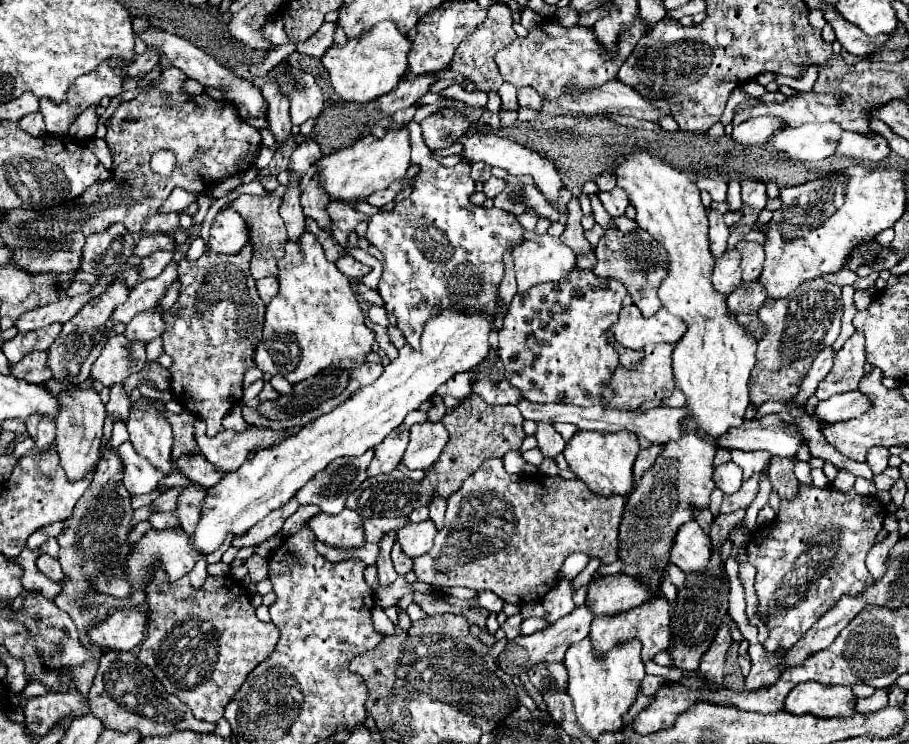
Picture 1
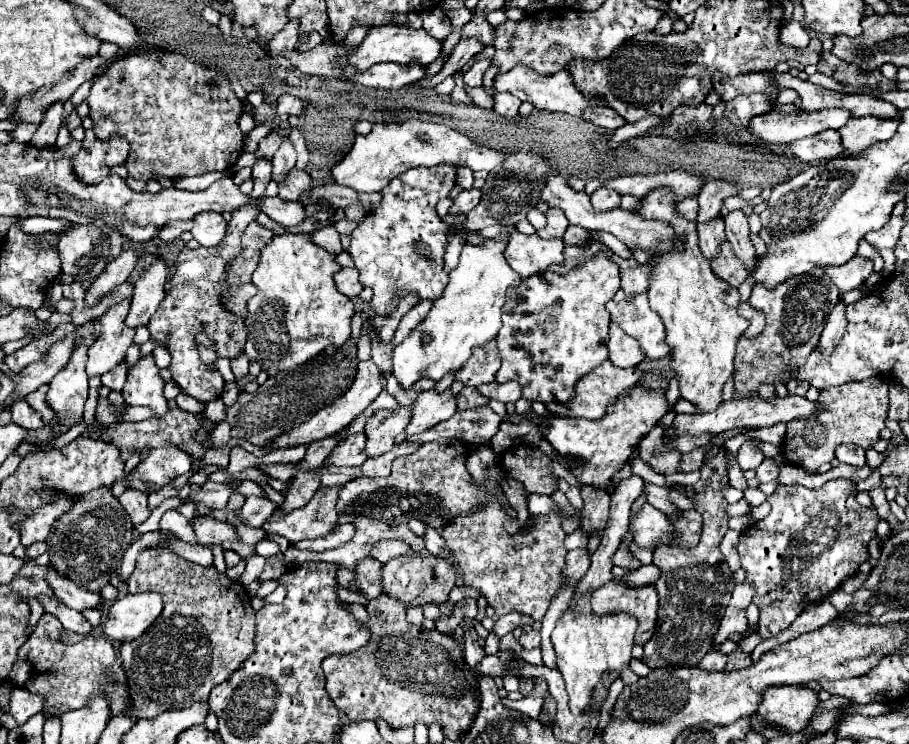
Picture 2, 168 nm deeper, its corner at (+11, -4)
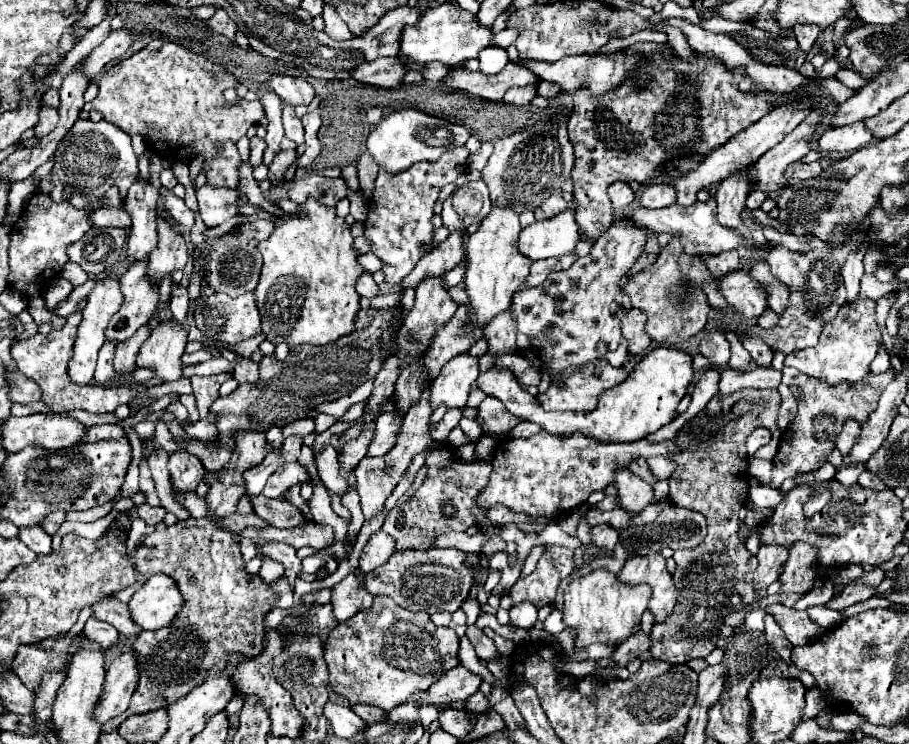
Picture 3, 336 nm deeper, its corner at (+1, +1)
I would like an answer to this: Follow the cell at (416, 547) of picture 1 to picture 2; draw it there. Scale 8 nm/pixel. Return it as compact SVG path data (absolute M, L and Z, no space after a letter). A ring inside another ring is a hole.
M378 541L374 545L374 549L372 549L370 555L374 559L382 561L382 563L388 563L390 559L400 557L400 555L406 555L410 551L412 551L412 547L408 543L404 543L404 541Z

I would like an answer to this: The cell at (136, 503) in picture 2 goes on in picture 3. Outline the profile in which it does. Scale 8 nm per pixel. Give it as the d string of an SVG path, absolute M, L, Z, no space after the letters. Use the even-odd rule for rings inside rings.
M148 504L138 506L138 516L140 516L146 524L150 524L150 526L154 526L154 524L162 522L164 514L166 514L166 510L164 510L164 508L152 508L152 506L148 506Z

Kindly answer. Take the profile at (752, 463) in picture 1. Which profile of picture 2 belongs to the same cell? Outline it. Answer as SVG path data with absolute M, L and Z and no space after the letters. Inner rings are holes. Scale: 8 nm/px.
M752 439L752 441L746 441L740 451L738 451L738 465L742 471L748 471L748 469L756 469L762 461L764 461L764 455L756 449L756 443L758 439Z

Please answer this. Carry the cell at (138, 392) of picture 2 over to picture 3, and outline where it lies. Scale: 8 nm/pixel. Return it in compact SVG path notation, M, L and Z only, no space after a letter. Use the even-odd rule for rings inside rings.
M176 320L160 322L148 340L142 344L136 366L138 368L154 368L156 376L166 382L178 380L182 376L182 354L188 342L188 332L184 324Z

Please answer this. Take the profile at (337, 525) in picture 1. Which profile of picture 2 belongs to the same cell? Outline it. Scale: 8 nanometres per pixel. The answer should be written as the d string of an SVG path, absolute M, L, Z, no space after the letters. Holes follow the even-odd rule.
M320 487L306 507L292 513L280 513L280 509L276 509L262 529L266 533L278 533L290 543L324 537L338 525L336 499L336 487Z

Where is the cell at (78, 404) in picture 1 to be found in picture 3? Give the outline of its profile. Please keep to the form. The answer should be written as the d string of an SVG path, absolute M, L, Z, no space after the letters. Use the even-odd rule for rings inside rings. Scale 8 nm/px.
M110 274L110 276L104 276L102 280L96 282L96 286L92 288L90 296L88 296L88 304L86 308L82 310L84 318L78 326L78 334L76 334L76 342L74 342L74 356L68 364L68 374L70 374L70 380L78 382L78 384L90 384L92 378L94 378L94 370L96 370L96 356L98 356L98 350L102 348L106 336L106 328L108 328L108 322L110 318L118 312L118 308L122 306L122 292L120 292L120 282L118 282L118 276Z

